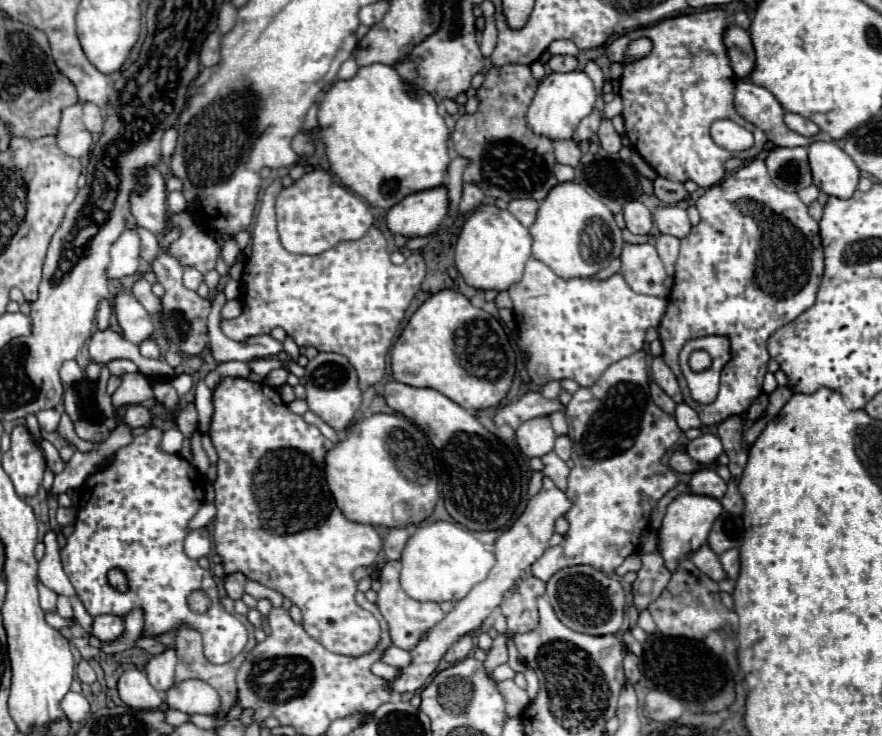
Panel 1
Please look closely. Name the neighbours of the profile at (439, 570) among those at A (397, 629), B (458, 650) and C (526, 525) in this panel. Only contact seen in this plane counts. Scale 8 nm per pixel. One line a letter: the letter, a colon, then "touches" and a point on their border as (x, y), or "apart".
A: touches (407, 593)
B: apart
C: touches (480, 581)

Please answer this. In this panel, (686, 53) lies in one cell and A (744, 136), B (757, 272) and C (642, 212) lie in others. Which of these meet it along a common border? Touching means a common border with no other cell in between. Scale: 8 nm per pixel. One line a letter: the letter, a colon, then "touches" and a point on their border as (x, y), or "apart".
A: touches (735, 123)
B: touches (716, 183)
C: apart

